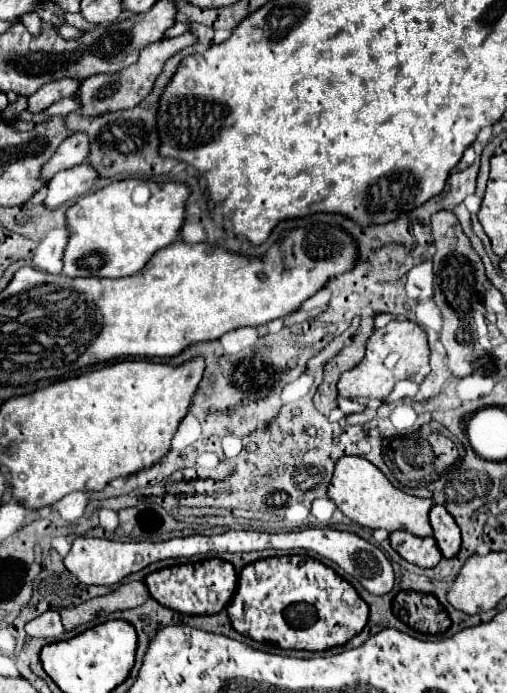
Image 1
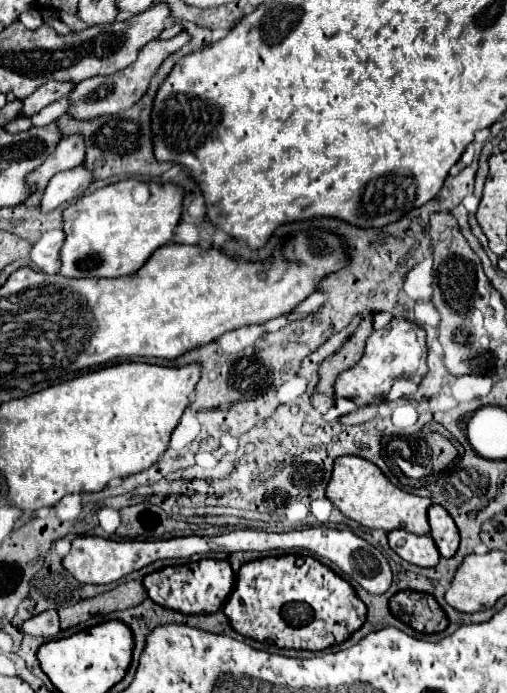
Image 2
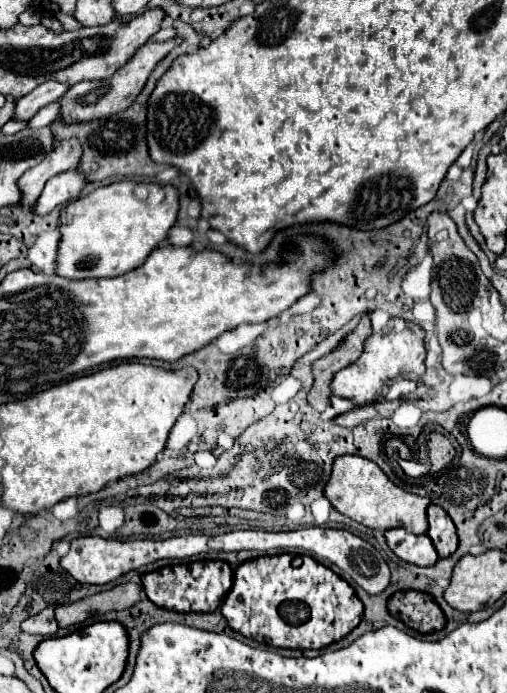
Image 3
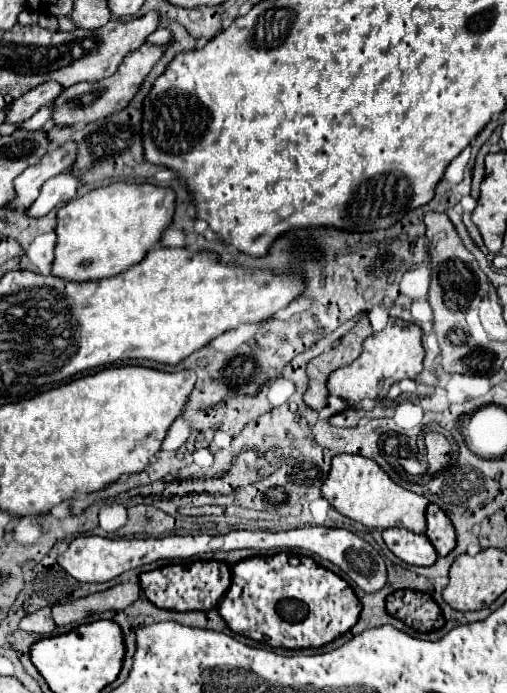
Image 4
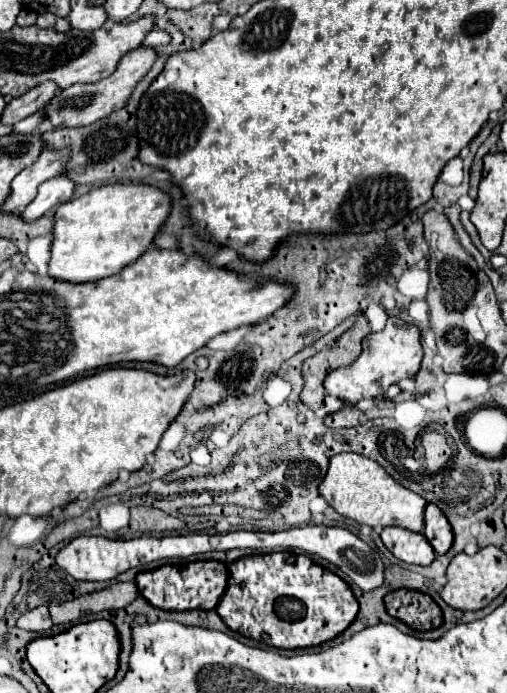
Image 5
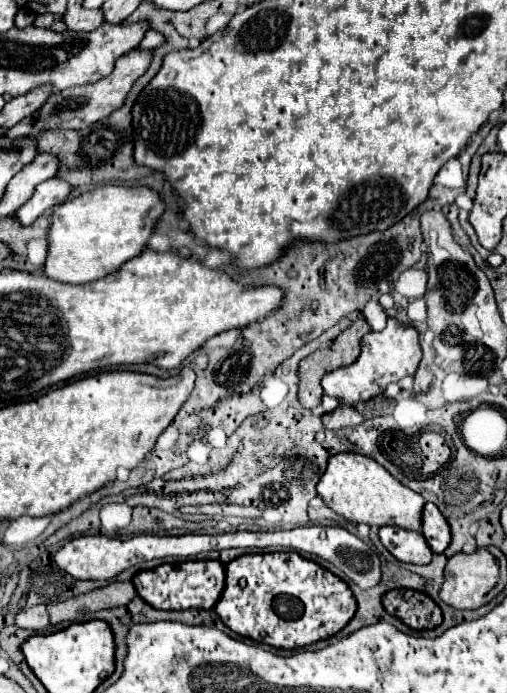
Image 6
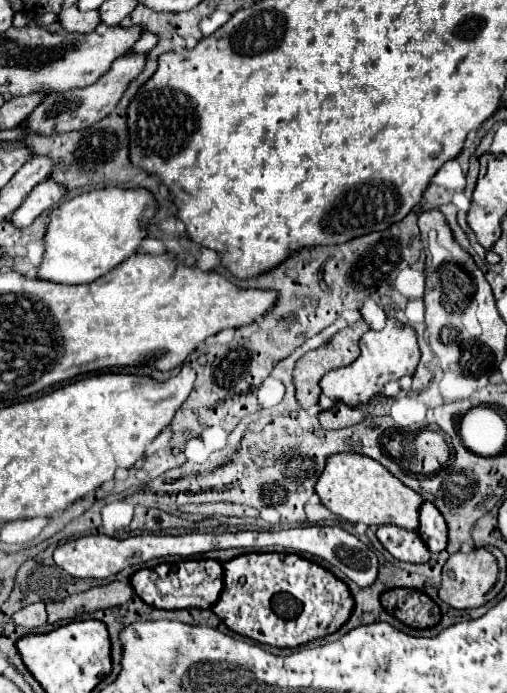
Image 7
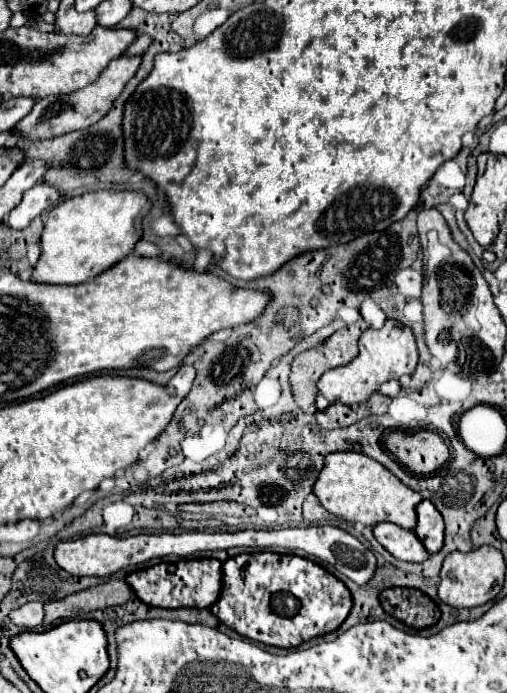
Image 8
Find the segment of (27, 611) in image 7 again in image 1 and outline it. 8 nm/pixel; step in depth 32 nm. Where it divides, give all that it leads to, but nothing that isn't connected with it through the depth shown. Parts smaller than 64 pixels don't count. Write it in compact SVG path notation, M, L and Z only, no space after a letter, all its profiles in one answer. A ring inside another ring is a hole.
M48 610L40 616L36 616L34 620L30 620L24 626L28 636L36 636L36 638L50 638L50 640L60 640L64 634L64 626L60 622L60 614L56 610Z

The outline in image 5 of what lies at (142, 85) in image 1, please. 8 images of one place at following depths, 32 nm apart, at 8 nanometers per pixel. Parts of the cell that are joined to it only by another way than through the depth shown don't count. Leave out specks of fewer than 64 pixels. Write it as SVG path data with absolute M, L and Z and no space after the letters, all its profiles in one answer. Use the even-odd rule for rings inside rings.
M136 48L132 52L128 52L120 64L116 66L116 72L96 84L76 84L70 88L60 90L44 108L46 112L46 120L54 126L54 128L78 128L78 126L88 126L96 120L102 120L106 116L110 116L112 112L120 110L126 106L136 82L152 68L156 60L156 50L154 48Z

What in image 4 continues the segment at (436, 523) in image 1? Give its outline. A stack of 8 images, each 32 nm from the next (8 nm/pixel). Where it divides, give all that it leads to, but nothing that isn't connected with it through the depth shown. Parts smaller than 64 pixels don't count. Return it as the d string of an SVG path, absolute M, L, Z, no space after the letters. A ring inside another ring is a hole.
M428 504L426 508L426 536L440 556L446 556L456 546L454 526L436 504Z

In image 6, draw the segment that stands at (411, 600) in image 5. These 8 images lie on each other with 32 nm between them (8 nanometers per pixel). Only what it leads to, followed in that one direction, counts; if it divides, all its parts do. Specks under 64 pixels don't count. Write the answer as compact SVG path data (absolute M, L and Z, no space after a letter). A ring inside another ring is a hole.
M390 590L382 596L382 604L388 614L400 618L414 630L436 628L442 622L442 610L428 594L418 590Z

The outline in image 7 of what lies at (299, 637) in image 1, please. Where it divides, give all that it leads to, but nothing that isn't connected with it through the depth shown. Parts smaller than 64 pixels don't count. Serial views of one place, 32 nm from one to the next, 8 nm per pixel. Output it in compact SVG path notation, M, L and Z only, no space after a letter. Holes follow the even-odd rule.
M242 554L224 562L224 588L212 612L234 632L260 644L298 648L336 632L352 614L354 598L332 572L298 554Z

